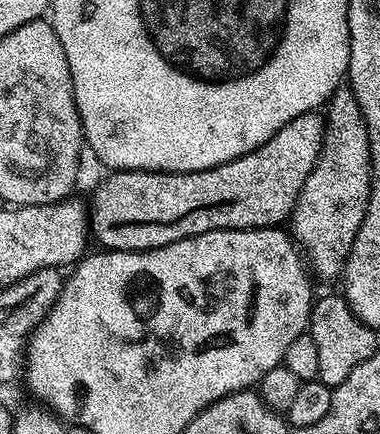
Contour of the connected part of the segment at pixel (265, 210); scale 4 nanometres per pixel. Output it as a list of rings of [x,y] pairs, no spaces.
[[[321,112],[305,113],[292,123],[280,127],[268,143],[256,147],[256,151],[248,151],[248,155],[240,155],[223,165],[217,165],[204,171],[192,171],[191,173],[149,173],[143,169],[119,169],[117,171],[107,172],[106,178],[99,183],[94,189],[94,198],[89,198],[88,212],[90,214],[90,232],[95,242],[99,241],[103,250],[111,249],[112,251],[148,251],[149,249],[159,249],[165,245],[176,243],[180,239],[188,239],[192,235],[204,235],[204,231],[216,231],[217,229],[272,229],[281,226],[294,211],[294,205],[298,202],[300,191],[304,187],[304,179],[312,171],[312,167],[317,163],[318,156],[322,150],[322,140],[326,130],[326,119]]]

